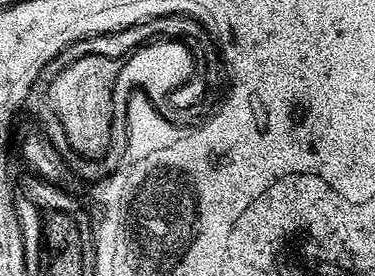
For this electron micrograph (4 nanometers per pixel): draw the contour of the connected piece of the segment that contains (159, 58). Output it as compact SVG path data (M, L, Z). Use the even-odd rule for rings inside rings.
M167 40L151 41L130 53L118 69L116 85L113 86L112 131L108 150L101 157L102 166L106 172L116 169L124 158L127 148L127 102L133 92L138 89L145 95L165 96L171 88L185 87L189 79L193 79L192 61L186 56L185 49L169 44Z

